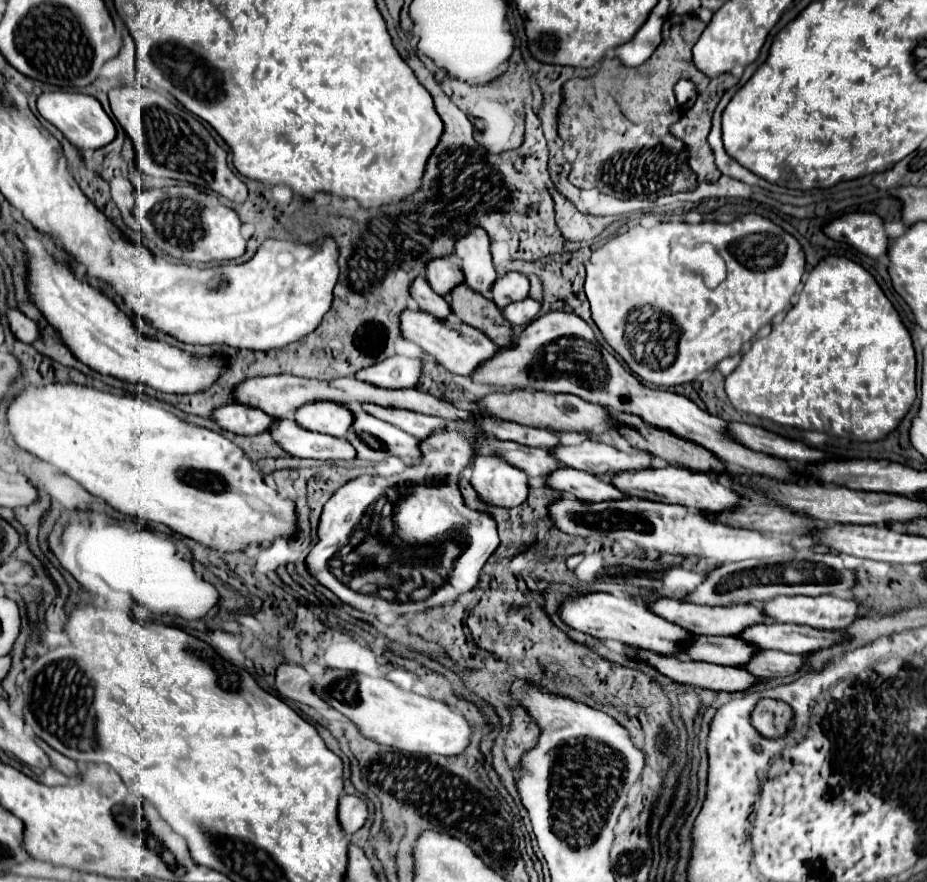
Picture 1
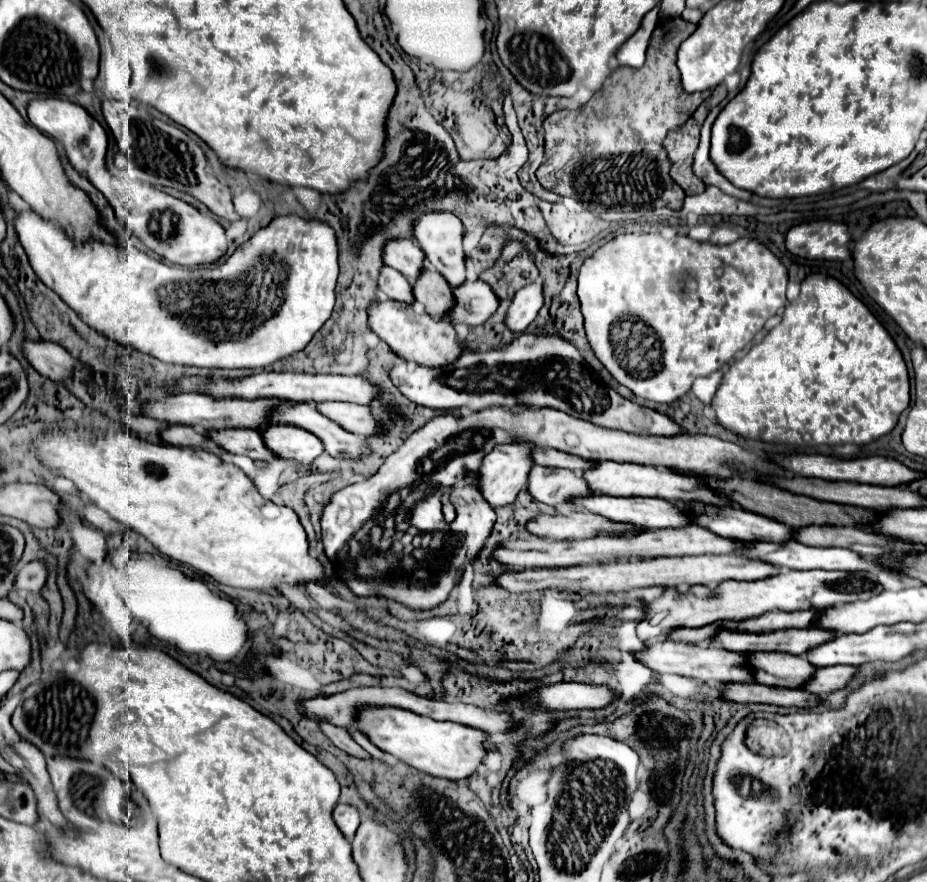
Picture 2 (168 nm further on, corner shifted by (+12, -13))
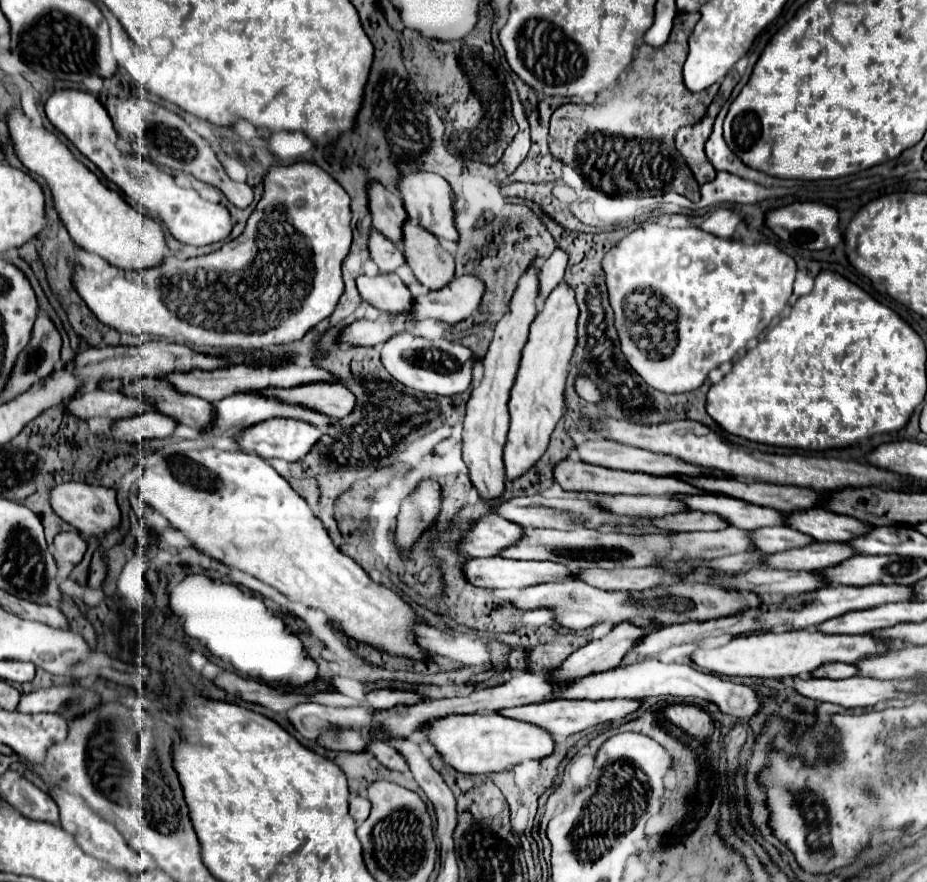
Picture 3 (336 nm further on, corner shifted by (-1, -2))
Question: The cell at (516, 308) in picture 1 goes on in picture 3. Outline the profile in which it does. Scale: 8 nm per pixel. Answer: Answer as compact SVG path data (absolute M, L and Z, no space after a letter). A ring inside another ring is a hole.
M557 247L551 253L551 257L541 265L541 275L539 275L539 297L541 299L545 299L559 285L559 281L563 281L567 261L569 261L569 255L565 253L565 249Z

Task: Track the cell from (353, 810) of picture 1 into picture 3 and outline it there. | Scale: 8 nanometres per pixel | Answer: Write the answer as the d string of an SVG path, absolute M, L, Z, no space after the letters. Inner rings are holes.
M357 795L357 797L349 799L349 813L357 825L361 825L361 821L365 821L365 817L369 817L369 811L371 811L371 805L369 805L367 797Z

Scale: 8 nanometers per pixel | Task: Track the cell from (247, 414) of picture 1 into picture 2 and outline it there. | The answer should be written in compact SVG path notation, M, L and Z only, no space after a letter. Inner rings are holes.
M176 424L176 426L168 426L166 430L162 430L162 440L174 446L198 446L208 440L208 434L196 432L194 428L188 428L184 424Z

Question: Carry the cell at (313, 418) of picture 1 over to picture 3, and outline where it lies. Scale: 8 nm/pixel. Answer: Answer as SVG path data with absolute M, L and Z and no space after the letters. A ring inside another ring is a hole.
M271 417L269 421L261 421L261 425L253 425L253 429L245 429L241 435L235 437L235 443L245 453L257 453L263 459L283 459L283 461L301 461L305 453L321 439L321 431L301 419L283 419Z

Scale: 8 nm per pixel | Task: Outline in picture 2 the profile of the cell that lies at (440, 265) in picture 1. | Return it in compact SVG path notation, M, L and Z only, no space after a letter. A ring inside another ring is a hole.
M392 240L386 244L384 262L390 268L402 272L406 280L412 282L424 268L424 252L420 252L420 248L412 240Z

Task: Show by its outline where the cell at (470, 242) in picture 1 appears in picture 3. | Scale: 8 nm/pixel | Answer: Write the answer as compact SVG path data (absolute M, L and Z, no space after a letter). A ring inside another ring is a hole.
M415 171L415 173L407 173L401 177L399 181L399 193L405 205L405 211L409 215L409 219L425 229L429 229L433 235L437 237L445 237L447 241L457 241L457 229L453 223L453 191L449 187L449 183L435 175L435 173L425 173L425 171Z

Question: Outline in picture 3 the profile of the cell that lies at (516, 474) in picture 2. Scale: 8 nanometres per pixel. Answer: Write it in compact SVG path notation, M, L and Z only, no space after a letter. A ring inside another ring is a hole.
M561 281L545 299L543 311L535 317L529 341L523 349L523 357L519 363L517 379L511 389L509 413L511 413L511 429L507 435L503 463L507 471L507 479L521 477L531 465L539 461L549 445L549 437L563 415L565 401L565 381L569 371L569 361L573 357L573 349L577 345L577 317L579 309L575 303L573 289Z

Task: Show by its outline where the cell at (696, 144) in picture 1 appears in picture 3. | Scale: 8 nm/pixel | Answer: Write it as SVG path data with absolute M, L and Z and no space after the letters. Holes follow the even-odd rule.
M717 95L713 99L713 103L709 105L705 117L701 123L693 125L693 127L681 127L675 135L675 143L677 143L677 149L679 153L685 157L689 169L693 171L695 175L695 181L699 185L707 183L707 181L713 181L713 177L717 175L717 171L713 169L713 165L709 163L709 159L705 157L705 141L709 139L711 135L711 129L713 129L713 121L719 113L723 105L723 97Z

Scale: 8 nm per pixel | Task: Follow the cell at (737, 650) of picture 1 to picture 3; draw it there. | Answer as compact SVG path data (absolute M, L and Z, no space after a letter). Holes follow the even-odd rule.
M829 663L829 665L821 665L819 669L813 671L815 677L829 677L829 679L847 679L847 677L855 677L857 667L855 665L847 665L847 663Z

